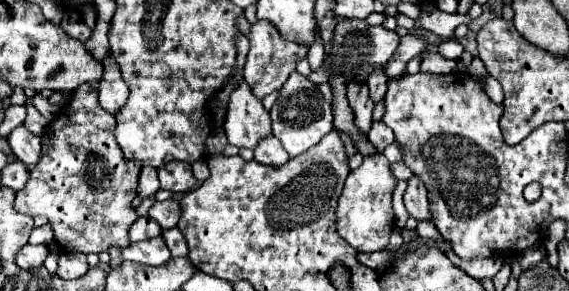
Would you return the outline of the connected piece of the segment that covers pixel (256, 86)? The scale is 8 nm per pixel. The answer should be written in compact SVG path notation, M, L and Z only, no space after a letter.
M258 19L256 23L250 25L248 39L250 39L250 51L248 51L246 65L244 65L244 79L250 85L250 89L254 91L254 95L264 99L266 95L270 95L272 91L278 91L286 83L290 73L296 69L298 61L306 59L308 47L298 45L294 41L286 41L278 33L278 29L274 29L274 25L270 25L270 21L262 21L262 19Z

